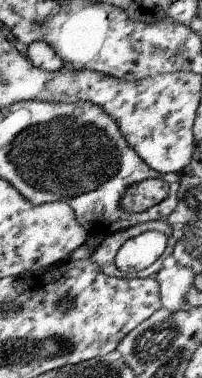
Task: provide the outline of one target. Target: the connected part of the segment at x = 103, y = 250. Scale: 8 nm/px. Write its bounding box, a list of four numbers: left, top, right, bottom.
[89,219,175,278]

